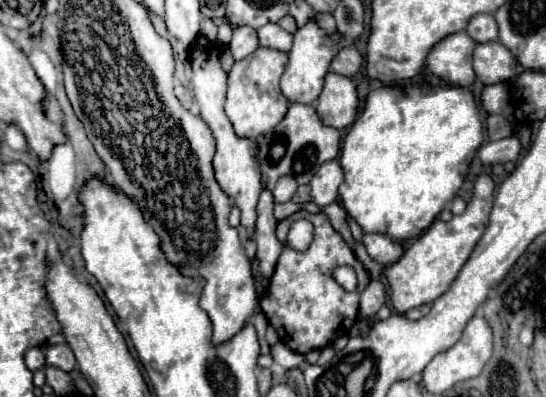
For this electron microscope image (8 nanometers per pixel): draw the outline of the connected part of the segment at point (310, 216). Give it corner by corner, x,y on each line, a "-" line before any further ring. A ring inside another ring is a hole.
305,209
293,213
285,221
279,221
277,239
283,243
283,251
277,259
275,273
265,289
265,297
261,297
261,311
265,313
269,325
277,331
279,339
289,349
297,353
321,349
353,327
359,311
359,293
369,285
369,275
357,261
355,253
341,239
341,235
331,227
325,213
309,213
-
299,219
311,221
315,229
313,241
307,251
295,251
285,245
289,227
-
339,265
351,265
355,269
359,281
357,291
353,293
343,291
341,285
337,285
337,281
331,277
331,271

